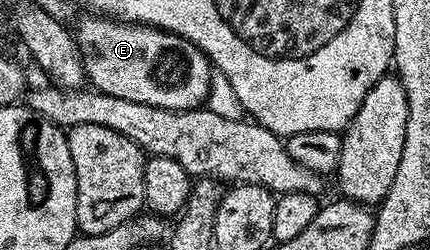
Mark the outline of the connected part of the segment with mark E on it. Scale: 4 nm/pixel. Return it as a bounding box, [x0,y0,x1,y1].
[74,16,213,110]

